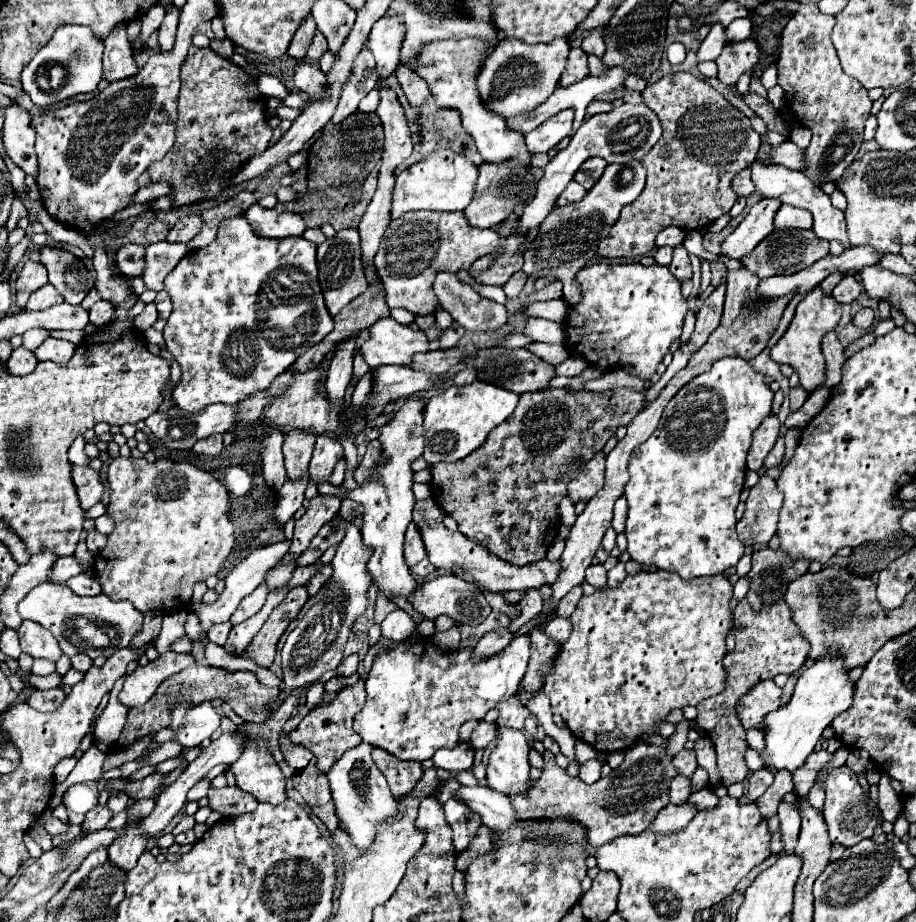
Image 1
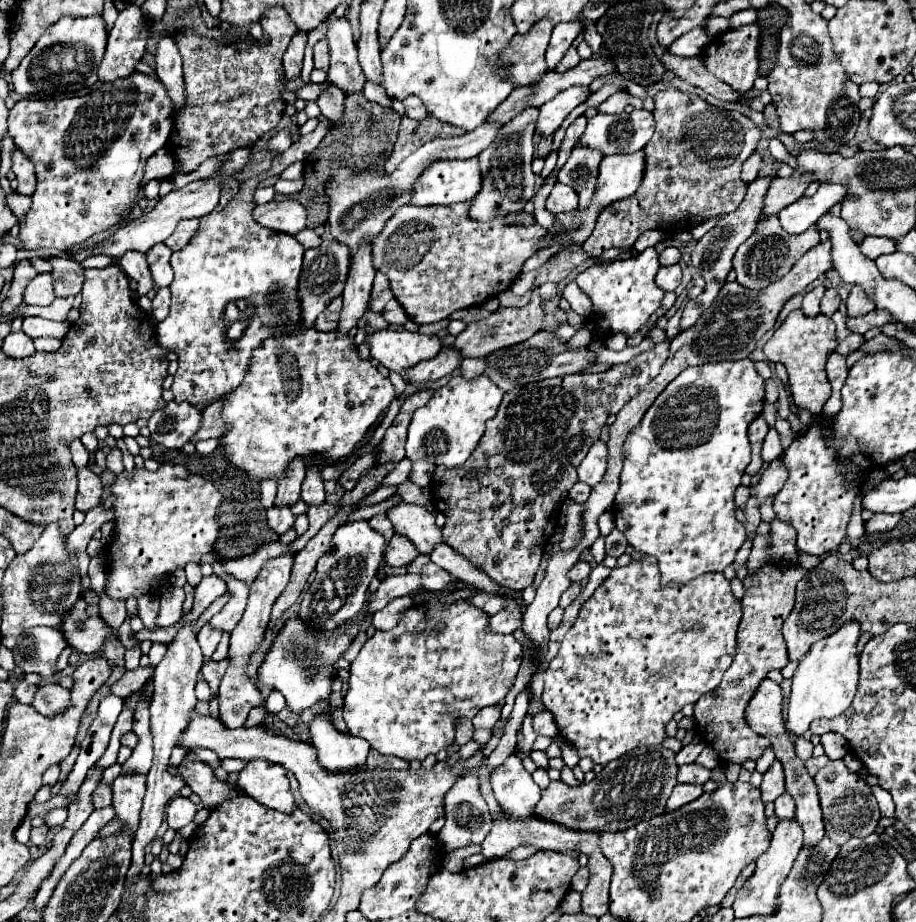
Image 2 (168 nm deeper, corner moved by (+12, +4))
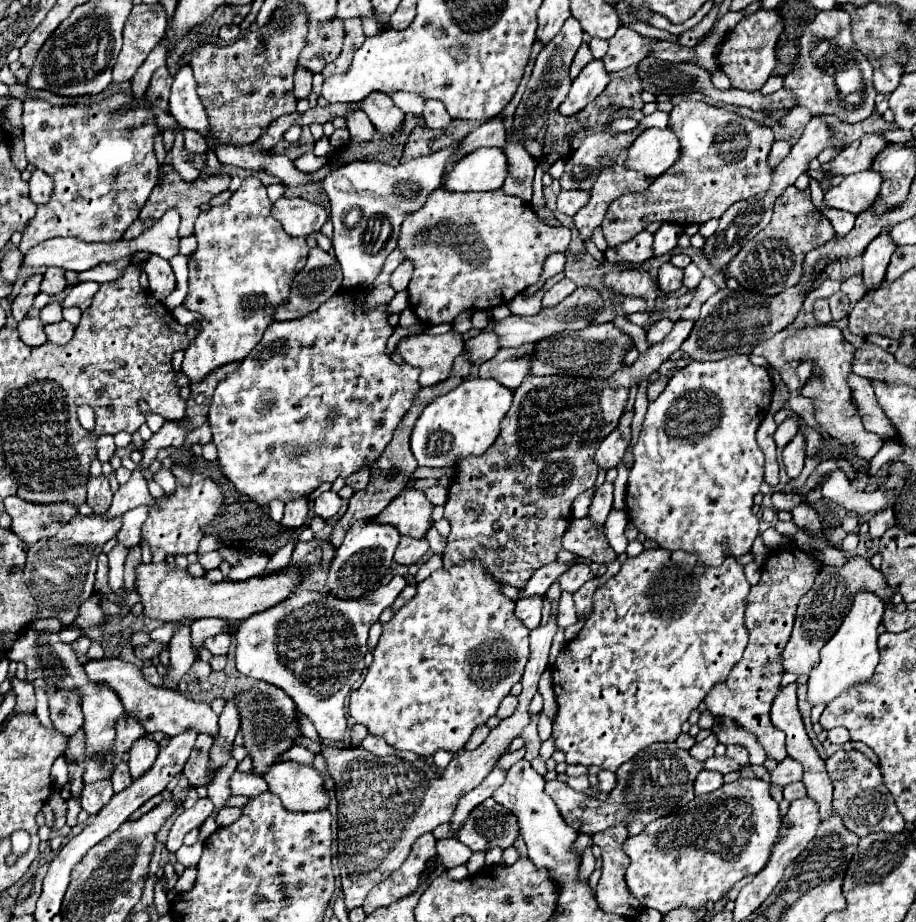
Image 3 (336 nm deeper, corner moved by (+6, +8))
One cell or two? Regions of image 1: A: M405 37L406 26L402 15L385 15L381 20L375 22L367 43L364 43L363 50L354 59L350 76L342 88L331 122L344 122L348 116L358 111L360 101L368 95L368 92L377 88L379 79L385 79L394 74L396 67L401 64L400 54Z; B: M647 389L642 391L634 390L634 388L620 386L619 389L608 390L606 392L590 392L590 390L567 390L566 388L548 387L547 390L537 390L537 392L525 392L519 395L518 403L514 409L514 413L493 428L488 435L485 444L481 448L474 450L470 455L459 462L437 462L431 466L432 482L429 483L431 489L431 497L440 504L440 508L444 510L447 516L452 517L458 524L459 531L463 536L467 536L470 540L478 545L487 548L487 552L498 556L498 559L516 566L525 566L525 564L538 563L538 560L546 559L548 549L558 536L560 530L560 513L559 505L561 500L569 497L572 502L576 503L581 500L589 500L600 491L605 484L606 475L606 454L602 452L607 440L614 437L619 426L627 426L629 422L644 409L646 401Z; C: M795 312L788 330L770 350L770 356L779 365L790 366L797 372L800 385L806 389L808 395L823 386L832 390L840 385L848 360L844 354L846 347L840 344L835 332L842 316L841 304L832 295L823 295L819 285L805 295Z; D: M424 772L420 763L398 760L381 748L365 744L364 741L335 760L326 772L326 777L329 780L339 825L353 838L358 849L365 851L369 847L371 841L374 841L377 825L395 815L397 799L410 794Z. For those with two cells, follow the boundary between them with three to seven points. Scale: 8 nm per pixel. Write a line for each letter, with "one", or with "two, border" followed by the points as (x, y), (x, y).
A: two, border (367, 43), (366, 45), (375, 59), (375, 69), (379, 78)
B: two, border (601, 451), (598, 451), (585, 464), (568, 485), (567, 496)
C: two, border (834, 331), (830, 331), (821, 340), (820, 344), (821, 354), (824, 359), (824, 385)
D: two, border (373, 747), (370, 752), (373, 762), (385, 778), (390, 792), (396, 799)

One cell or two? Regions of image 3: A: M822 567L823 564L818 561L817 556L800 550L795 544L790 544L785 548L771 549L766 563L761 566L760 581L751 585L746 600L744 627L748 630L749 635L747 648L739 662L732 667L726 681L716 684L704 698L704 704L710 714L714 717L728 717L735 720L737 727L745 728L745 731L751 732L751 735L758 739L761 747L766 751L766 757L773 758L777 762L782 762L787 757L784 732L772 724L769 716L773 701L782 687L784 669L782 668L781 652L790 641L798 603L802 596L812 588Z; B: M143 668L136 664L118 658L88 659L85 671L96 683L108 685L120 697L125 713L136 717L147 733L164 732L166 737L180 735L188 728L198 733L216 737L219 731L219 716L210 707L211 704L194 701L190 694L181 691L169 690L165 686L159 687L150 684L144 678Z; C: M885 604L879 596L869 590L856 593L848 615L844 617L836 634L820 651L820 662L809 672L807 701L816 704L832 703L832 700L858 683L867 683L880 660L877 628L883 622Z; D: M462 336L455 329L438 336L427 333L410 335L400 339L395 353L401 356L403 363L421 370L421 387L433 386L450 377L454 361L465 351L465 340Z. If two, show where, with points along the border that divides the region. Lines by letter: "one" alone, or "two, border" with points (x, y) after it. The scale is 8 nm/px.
A: one
B: one
C: one
D: one

